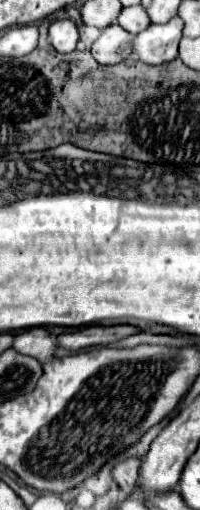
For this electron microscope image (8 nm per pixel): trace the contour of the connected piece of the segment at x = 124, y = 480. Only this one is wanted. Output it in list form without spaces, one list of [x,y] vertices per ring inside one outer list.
[[[127,458],[125,462],[121,462],[113,468],[113,478],[125,494],[133,494],[133,490],[137,490],[139,468],[141,468],[141,460],[137,460],[137,458]]]

